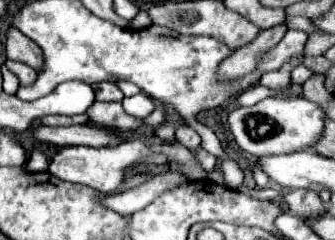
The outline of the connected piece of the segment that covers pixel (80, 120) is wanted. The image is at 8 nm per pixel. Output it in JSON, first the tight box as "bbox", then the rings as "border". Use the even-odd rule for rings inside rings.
{"bbox":[41,116,89,126],"border":[[[47,116],[41,118],[47,126],[73,126],[73,124],[89,124],[89,116]]]}

